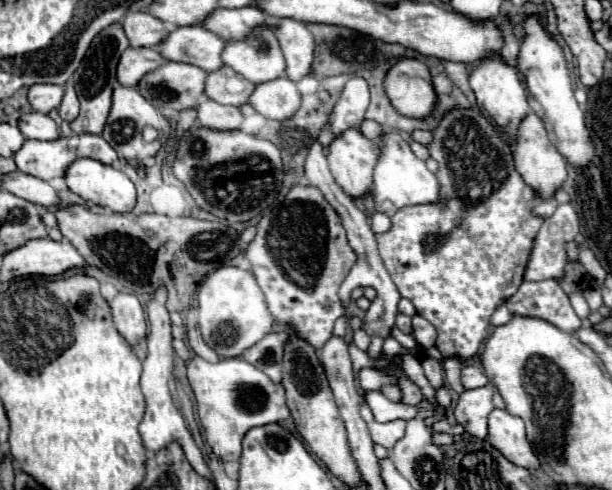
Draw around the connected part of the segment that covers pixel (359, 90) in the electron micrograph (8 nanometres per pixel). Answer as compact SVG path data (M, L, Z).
M361 77L351 79L345 85L341 99L335 105L333 115L331 115L333 137L337 137L337 133L343 133L345 129L361 129L367 105L369 105L367 81L361 79Z

